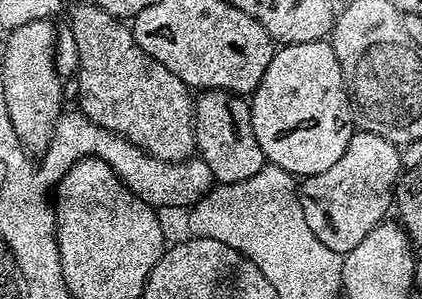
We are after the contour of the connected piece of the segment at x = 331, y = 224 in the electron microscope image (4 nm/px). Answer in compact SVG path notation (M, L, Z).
M358 130L352 140L348 140L344 156L340 156L332 168L301 179L298 196L304 208L304 220L308 220L308 228L312 228L324 248L332 248L332 252L344 256L352 252L372 228L387 221L389 214L386 213L389 210L391 213L395 205L394 191L404 169L404 161L398 154L401 154L399 147L384 140L384 136Z

